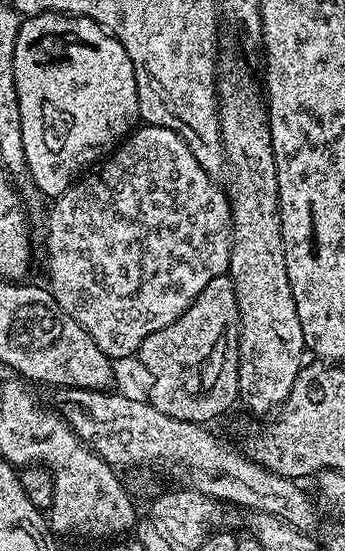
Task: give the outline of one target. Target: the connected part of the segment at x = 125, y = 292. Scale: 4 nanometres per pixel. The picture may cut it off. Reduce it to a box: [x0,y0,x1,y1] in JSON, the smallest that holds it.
[46,124,232,360]

